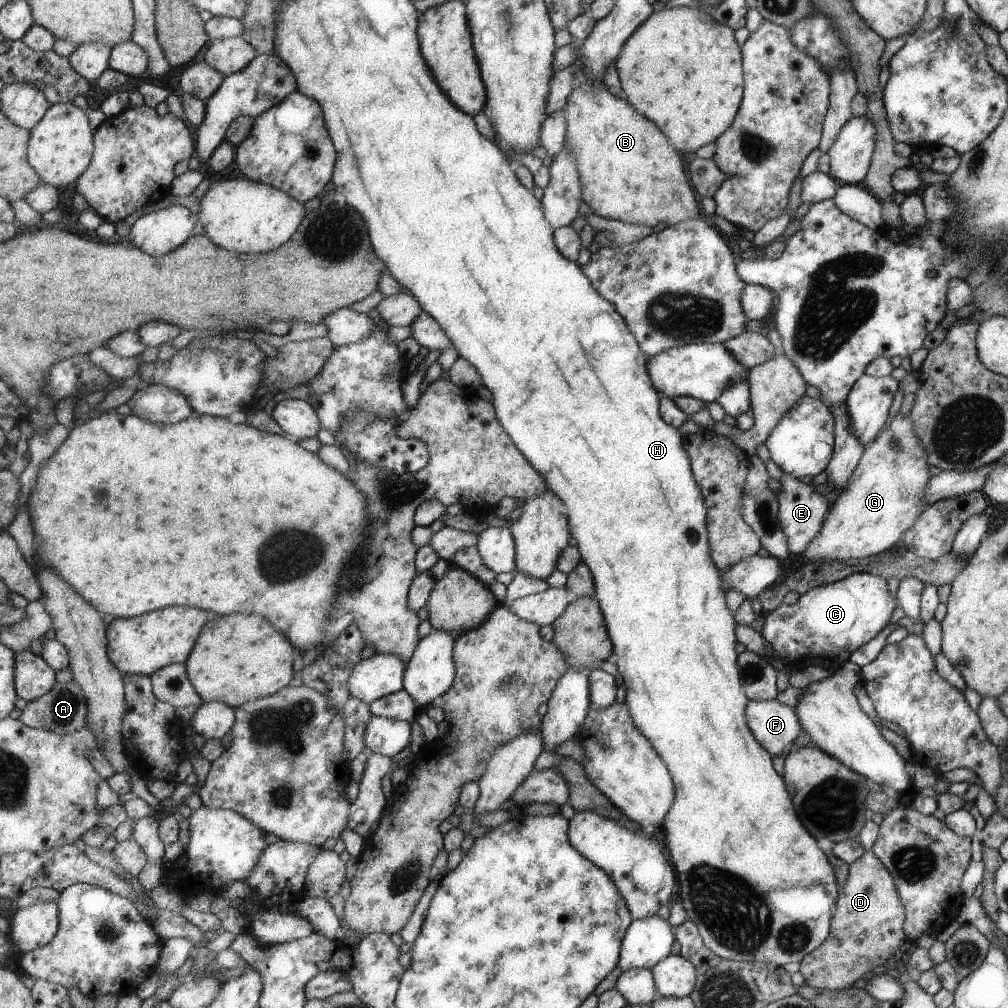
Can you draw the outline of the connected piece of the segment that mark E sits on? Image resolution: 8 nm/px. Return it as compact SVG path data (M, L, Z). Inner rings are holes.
M782 472L779 479L781 490L776 496L778 502L777 520L781 530L786 536L786 545L791 554L802 554L808 544L816 538L816 534L823 526L827 512L830 508L830 502L821 494L813 492L812 486L808 482L799 482L795 477Z

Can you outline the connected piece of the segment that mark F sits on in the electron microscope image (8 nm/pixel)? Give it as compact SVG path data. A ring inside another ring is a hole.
M776 699L749 701L744 710L752 735L773 756L784 757L803 730L793 708Z

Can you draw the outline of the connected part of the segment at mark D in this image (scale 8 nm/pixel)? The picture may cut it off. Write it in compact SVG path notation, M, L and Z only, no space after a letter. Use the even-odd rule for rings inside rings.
M865 851L848 864L848 878L836 900L828 938L799 962L804 982L821 991L849 987L861 974L889 960L903 938L905 916L891 873L873 851Z

